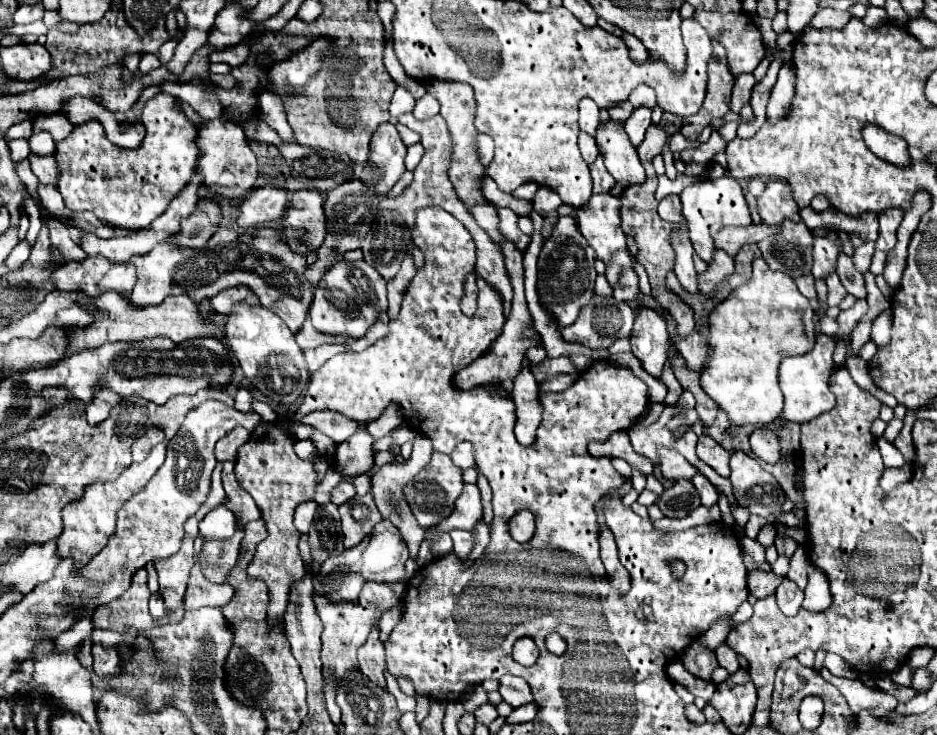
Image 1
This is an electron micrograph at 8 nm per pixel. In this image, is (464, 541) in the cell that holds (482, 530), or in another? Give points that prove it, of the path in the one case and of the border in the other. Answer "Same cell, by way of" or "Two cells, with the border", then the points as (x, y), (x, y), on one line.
Two cells, with the border (465, 561), (468, 560), (468, 558), (470, 558), (470, 554), (472, 554), (472, 550), (476, 545), (476, 535), (472, 531)

